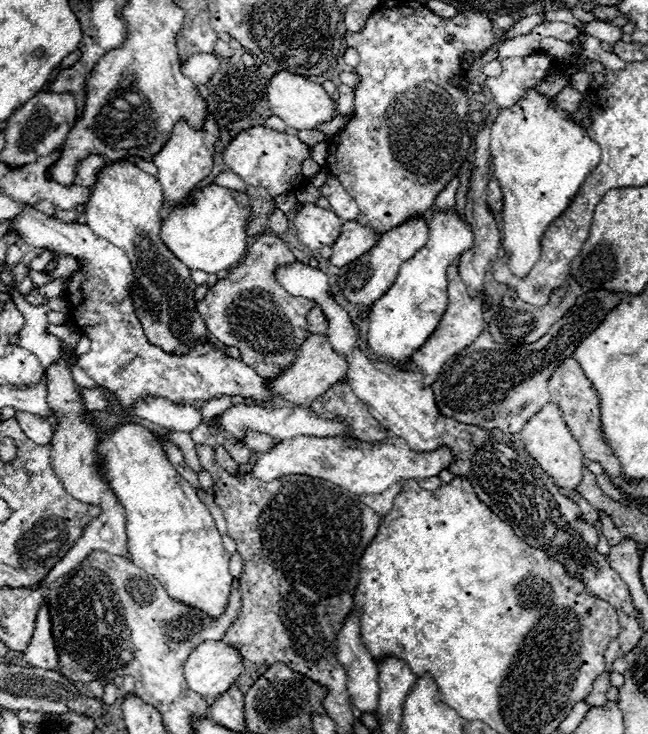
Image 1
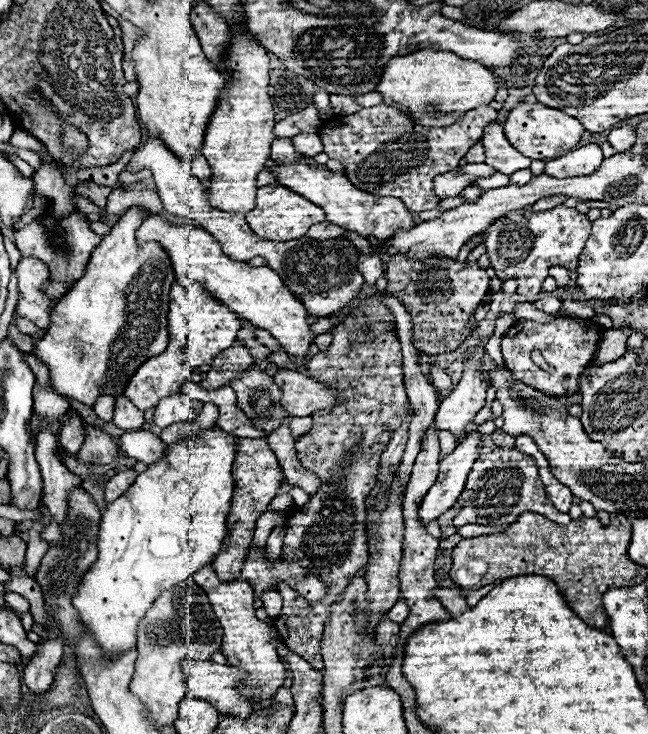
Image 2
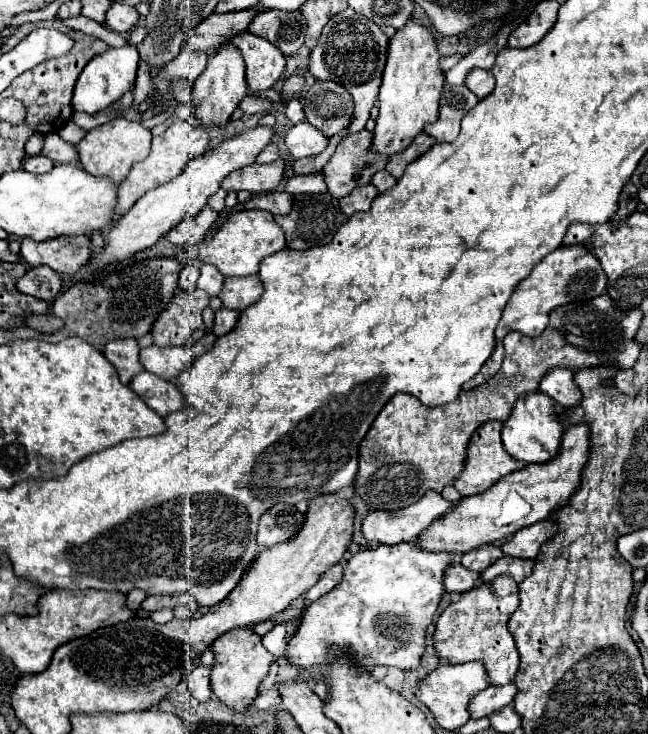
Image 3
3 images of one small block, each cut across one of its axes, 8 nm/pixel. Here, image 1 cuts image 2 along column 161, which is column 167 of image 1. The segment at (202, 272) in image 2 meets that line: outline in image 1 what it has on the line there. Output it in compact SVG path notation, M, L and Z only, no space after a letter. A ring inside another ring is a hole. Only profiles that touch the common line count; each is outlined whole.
M208 184L192 192L192 202L176 206L162 222L160 238L172 248L172 252L190 268L216 274L242 260L248 248L248 220L250 220L248 194Z

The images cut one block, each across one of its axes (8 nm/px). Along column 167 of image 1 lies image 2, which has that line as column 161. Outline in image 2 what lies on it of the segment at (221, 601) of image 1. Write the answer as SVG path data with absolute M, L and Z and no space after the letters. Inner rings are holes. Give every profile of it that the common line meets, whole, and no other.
M214 426L190 436L184 446L186 452L182 452L182 440L166 444L164 456L140 472L126 494L106 506L98 534L98 560L72 598L72 604L80 612L80 620L84 620L84 626L106 654L116 656L118 652L132 648L136 644L138 620L144 616L146 608L150 608L150 602L154 602L162 590L188 580L190 572L218 556L218 548L226 536L226 516L230 514L234 492L232 464L236 440L238 438L232 432Z

